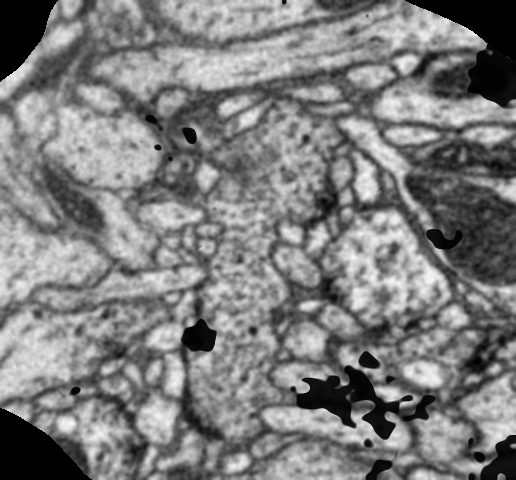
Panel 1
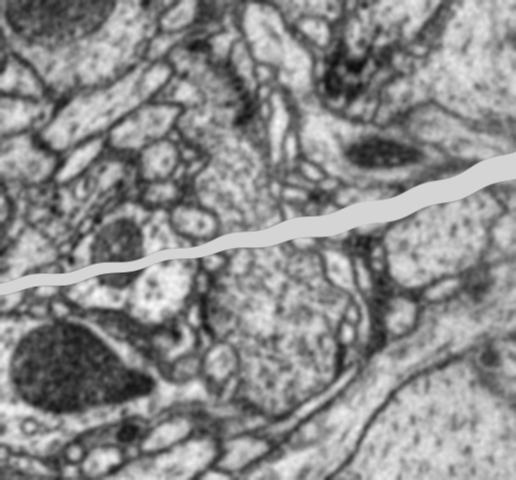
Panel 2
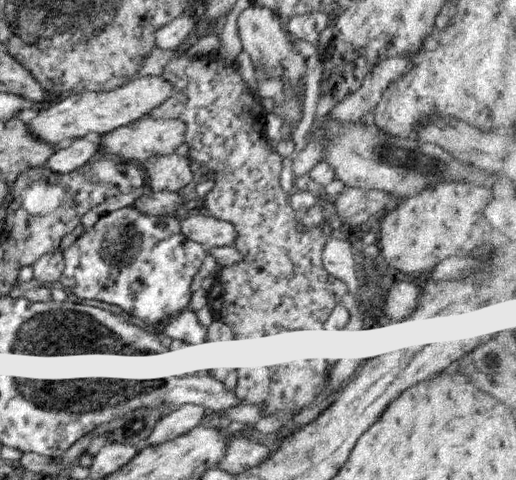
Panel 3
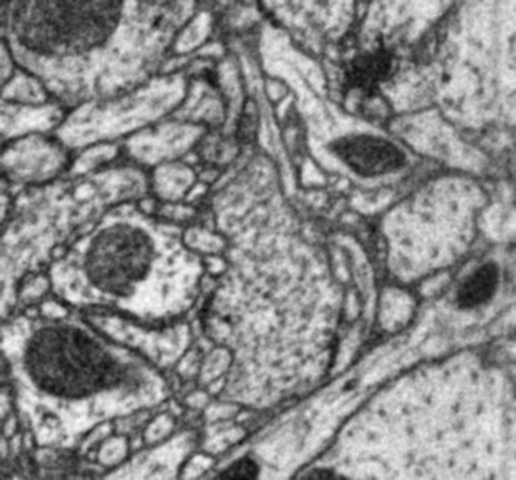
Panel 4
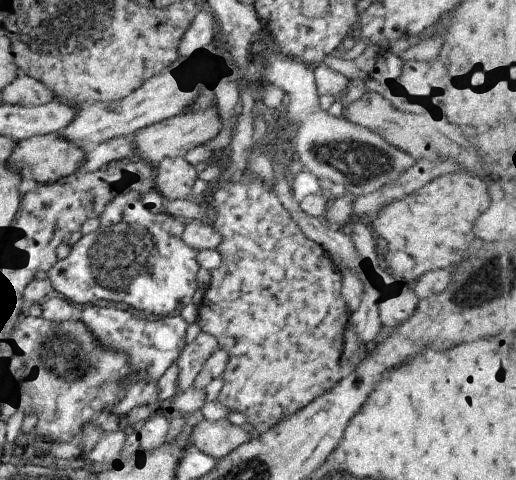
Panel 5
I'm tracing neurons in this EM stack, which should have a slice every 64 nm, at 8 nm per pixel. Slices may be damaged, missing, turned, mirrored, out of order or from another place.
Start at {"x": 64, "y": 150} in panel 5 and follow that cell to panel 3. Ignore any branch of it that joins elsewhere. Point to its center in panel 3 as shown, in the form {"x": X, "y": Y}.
{"x": 9, "y": 145}

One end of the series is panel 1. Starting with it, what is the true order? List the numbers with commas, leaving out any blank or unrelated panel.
1, 3, 2, 4, 5

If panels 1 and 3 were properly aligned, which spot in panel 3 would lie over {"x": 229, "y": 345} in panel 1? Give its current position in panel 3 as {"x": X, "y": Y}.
{"x": 229, "y": 131}

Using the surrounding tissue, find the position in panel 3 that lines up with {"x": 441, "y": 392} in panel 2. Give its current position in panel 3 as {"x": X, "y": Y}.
{"x": 442, "y": 394}

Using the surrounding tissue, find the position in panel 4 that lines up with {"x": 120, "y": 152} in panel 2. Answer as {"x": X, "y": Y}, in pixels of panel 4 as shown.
{"x": 126, "y": 166}

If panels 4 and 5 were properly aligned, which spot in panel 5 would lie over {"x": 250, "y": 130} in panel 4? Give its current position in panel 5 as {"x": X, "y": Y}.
{"x": 245, "y": 134}

